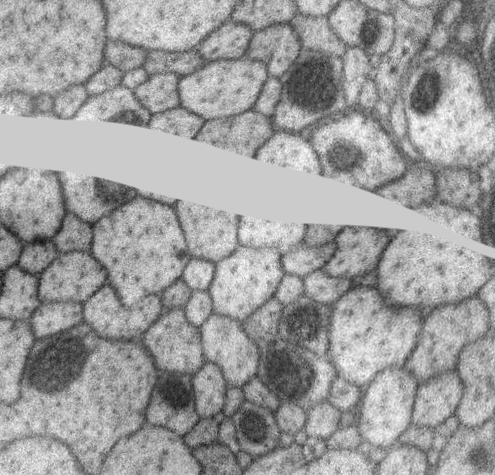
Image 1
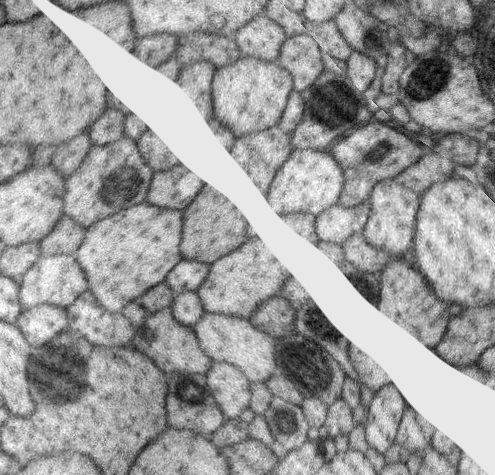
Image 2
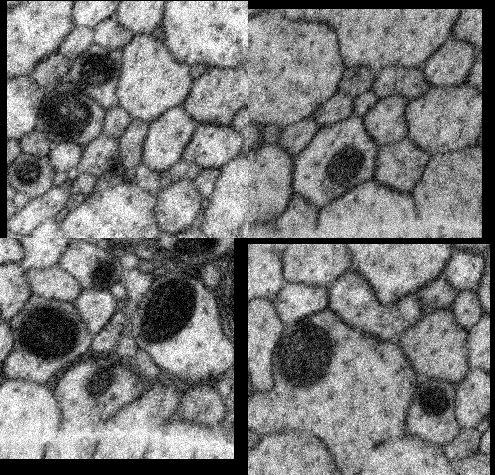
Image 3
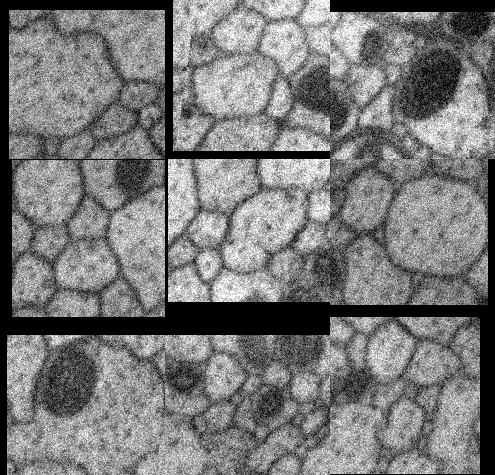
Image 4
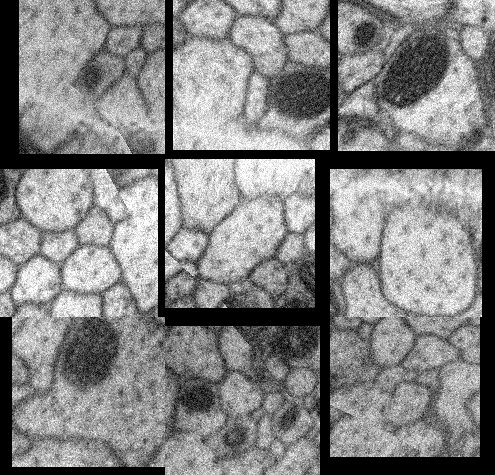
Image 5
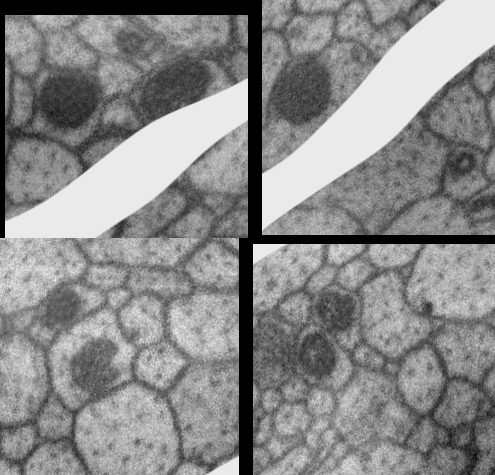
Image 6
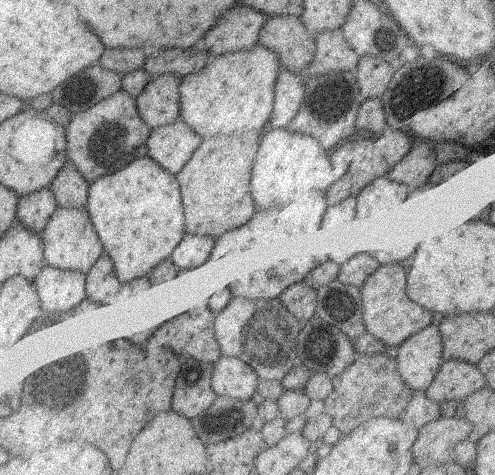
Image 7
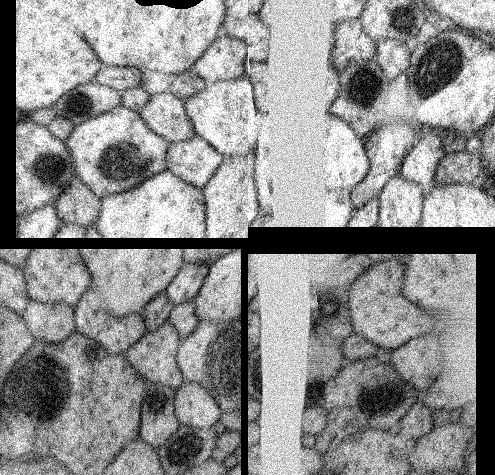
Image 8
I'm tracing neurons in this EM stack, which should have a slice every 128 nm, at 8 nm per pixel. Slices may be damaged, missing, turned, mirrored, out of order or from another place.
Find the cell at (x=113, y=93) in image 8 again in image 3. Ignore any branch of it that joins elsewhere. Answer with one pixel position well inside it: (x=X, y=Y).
(x=338, y=107)

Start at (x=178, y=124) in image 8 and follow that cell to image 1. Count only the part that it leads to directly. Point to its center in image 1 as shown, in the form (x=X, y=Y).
(x=157, y=94)

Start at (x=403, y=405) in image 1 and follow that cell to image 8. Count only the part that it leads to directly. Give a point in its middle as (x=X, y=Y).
(x=418, y=360)

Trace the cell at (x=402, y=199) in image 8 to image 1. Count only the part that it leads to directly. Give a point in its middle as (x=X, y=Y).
(x=360, y=246)

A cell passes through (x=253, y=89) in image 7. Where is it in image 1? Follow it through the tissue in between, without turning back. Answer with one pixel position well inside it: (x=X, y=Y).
(x=224, y=89)

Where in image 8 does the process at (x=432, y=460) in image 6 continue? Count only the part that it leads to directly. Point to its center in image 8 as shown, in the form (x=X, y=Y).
(x=443, y=449)

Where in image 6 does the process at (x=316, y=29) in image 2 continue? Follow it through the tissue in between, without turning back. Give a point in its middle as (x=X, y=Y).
(x=64, y=51)

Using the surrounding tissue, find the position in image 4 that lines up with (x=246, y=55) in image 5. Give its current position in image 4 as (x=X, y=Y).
(x=276, y=59)

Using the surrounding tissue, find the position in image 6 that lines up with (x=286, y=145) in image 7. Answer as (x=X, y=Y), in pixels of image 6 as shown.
(x=38, y=143)

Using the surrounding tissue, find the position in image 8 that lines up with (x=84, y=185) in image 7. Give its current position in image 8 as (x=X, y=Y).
(x=89, y=203)

